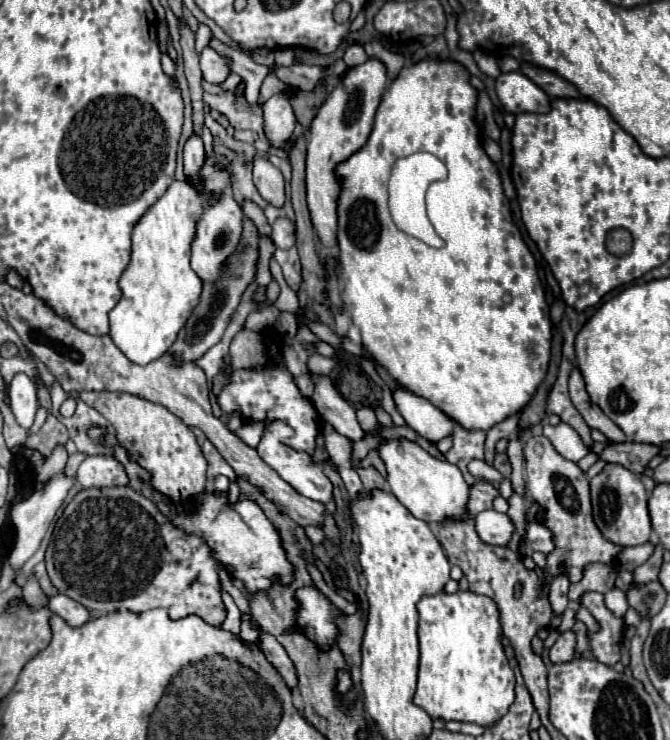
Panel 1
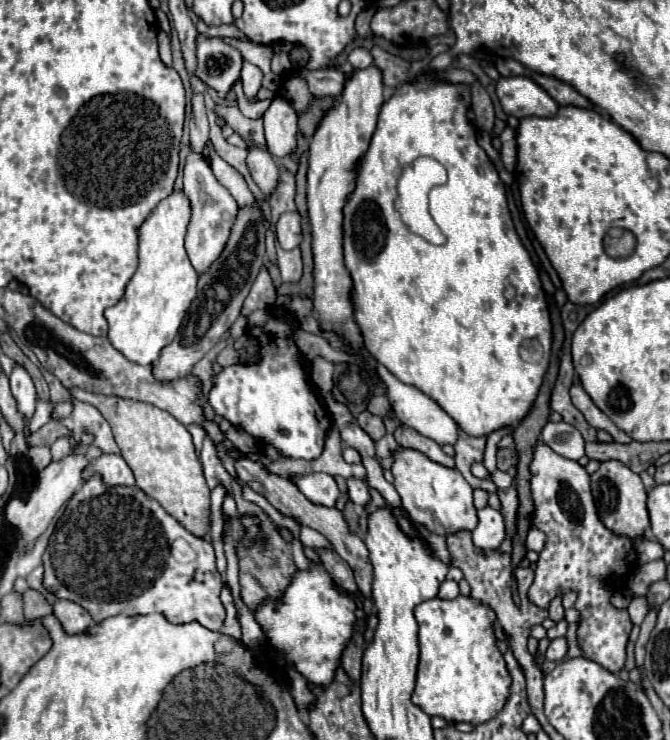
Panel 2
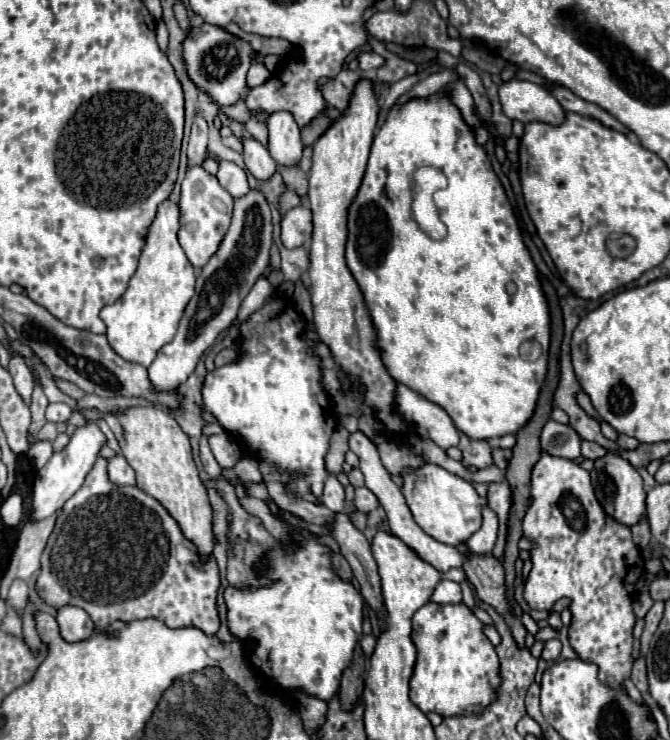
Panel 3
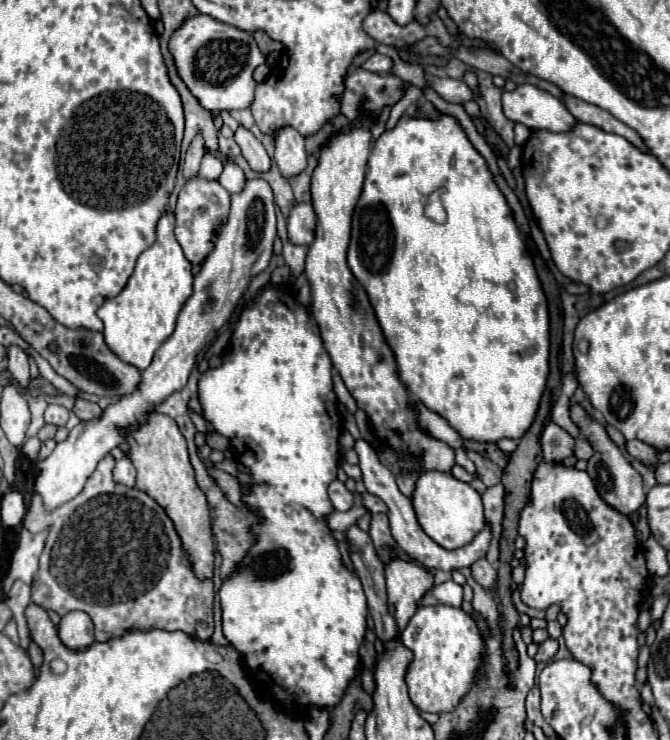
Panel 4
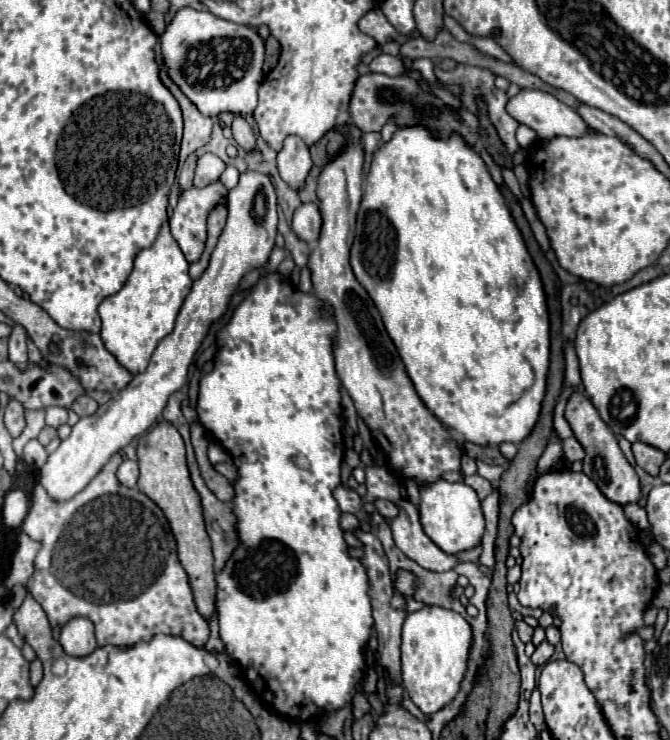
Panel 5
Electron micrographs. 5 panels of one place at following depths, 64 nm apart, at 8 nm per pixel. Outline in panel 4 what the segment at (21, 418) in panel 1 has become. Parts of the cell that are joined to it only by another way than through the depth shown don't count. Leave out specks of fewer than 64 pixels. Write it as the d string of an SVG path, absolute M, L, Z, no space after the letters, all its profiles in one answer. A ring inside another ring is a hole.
M10 346L8 348L8 370L12 376L18 380L22 388L28 386L30 382L30 372L28 372L28 356L20 346Z

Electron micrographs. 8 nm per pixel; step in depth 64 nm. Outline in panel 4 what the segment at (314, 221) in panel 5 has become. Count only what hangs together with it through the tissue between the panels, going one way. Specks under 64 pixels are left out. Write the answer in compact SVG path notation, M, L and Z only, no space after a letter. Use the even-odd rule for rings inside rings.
M296 204L288 216L288 236L294 244L312 244L316 230L316 212L312 204Z

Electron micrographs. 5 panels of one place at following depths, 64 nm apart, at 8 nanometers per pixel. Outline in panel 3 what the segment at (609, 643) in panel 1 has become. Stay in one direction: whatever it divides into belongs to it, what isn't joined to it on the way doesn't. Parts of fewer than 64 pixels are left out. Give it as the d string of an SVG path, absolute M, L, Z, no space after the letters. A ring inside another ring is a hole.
M542 454L532 470L532 504L524 514L522 532L528 540L536 544L530 550L532 570L524 582L524 600L534 610L550 610L556 600L570 598L570 646L580 660L598 666L600 682L608 684L614 690L624 690L624 680L630 678L630 670L634 664L632 628L636 624L636 616L632 610L632 598L636 592L636 582L644 576L644 556L638 546L634 548L630 528L618 524L604 512L604 508L596 500L590 474L586 470L582 470L572 460Z

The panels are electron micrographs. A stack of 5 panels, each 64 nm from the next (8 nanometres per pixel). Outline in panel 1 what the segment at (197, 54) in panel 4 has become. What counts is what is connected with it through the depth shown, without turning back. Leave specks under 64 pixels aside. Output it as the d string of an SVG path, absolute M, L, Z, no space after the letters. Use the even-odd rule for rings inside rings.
M206 46L200 52L200 70L206 82L210 84L224 84L230 76L230 58L218 54L214 48Z

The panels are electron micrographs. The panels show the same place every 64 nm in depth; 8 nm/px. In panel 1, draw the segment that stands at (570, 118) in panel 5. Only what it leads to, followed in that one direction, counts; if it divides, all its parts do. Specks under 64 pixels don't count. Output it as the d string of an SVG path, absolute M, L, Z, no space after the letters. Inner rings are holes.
M508 72L500 74L496 78L496 94L510 114L522 114L522 112L534 112L544 114L550 112L550 98L548 94L538 88L528 76L522 72Z

